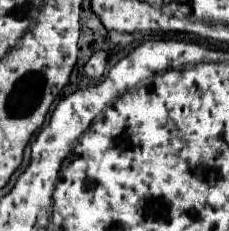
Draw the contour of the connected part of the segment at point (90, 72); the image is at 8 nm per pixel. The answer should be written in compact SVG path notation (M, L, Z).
M95 51L85 65L85 75L99 79L105 73L105 65L107 65L107 51Z

